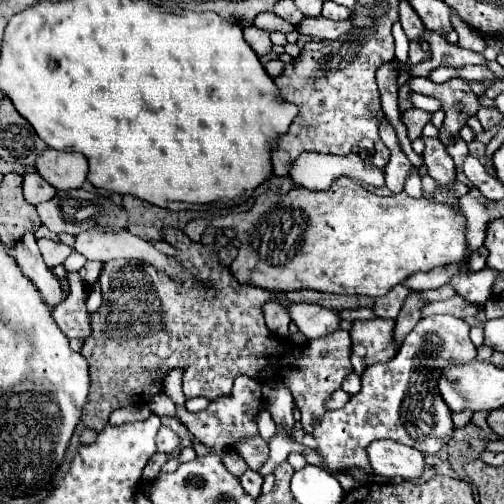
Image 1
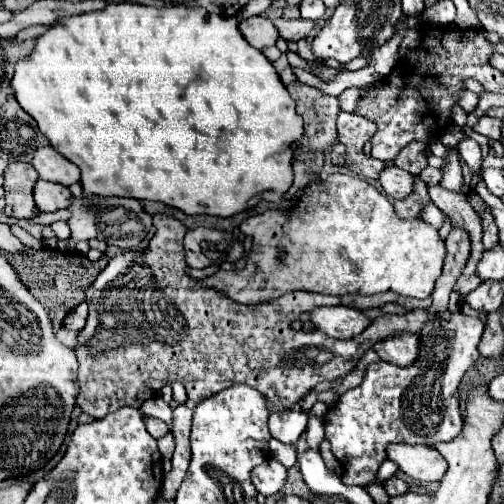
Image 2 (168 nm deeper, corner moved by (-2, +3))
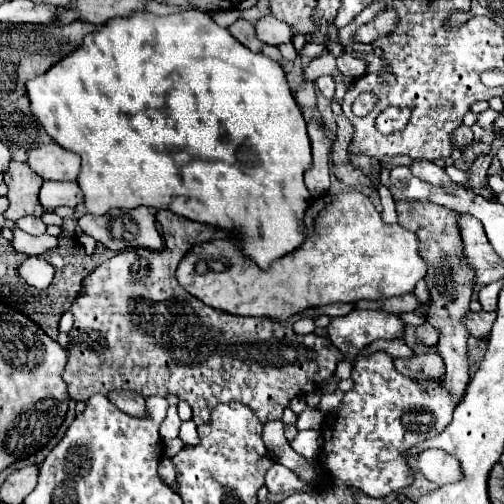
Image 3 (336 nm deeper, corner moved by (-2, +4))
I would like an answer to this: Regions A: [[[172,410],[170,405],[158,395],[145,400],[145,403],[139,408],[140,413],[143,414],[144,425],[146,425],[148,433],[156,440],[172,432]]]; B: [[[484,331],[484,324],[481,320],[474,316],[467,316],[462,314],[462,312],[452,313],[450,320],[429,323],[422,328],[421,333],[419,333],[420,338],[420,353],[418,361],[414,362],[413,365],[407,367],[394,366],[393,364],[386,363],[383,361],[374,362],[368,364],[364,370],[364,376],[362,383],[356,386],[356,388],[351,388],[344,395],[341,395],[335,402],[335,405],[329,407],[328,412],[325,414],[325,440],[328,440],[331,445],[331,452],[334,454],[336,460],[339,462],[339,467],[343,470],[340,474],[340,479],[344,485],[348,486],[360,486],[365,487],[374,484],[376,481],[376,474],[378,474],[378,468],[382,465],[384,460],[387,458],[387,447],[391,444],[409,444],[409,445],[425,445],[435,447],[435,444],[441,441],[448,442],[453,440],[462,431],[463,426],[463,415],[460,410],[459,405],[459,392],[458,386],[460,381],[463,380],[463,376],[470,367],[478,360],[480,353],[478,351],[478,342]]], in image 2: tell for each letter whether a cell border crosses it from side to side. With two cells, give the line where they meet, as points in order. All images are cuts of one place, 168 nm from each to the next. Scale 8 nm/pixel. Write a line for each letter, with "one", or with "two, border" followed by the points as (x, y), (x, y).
A: two, border (143, 415), (152, 415), (161, 419), (169, 432)
B: one

